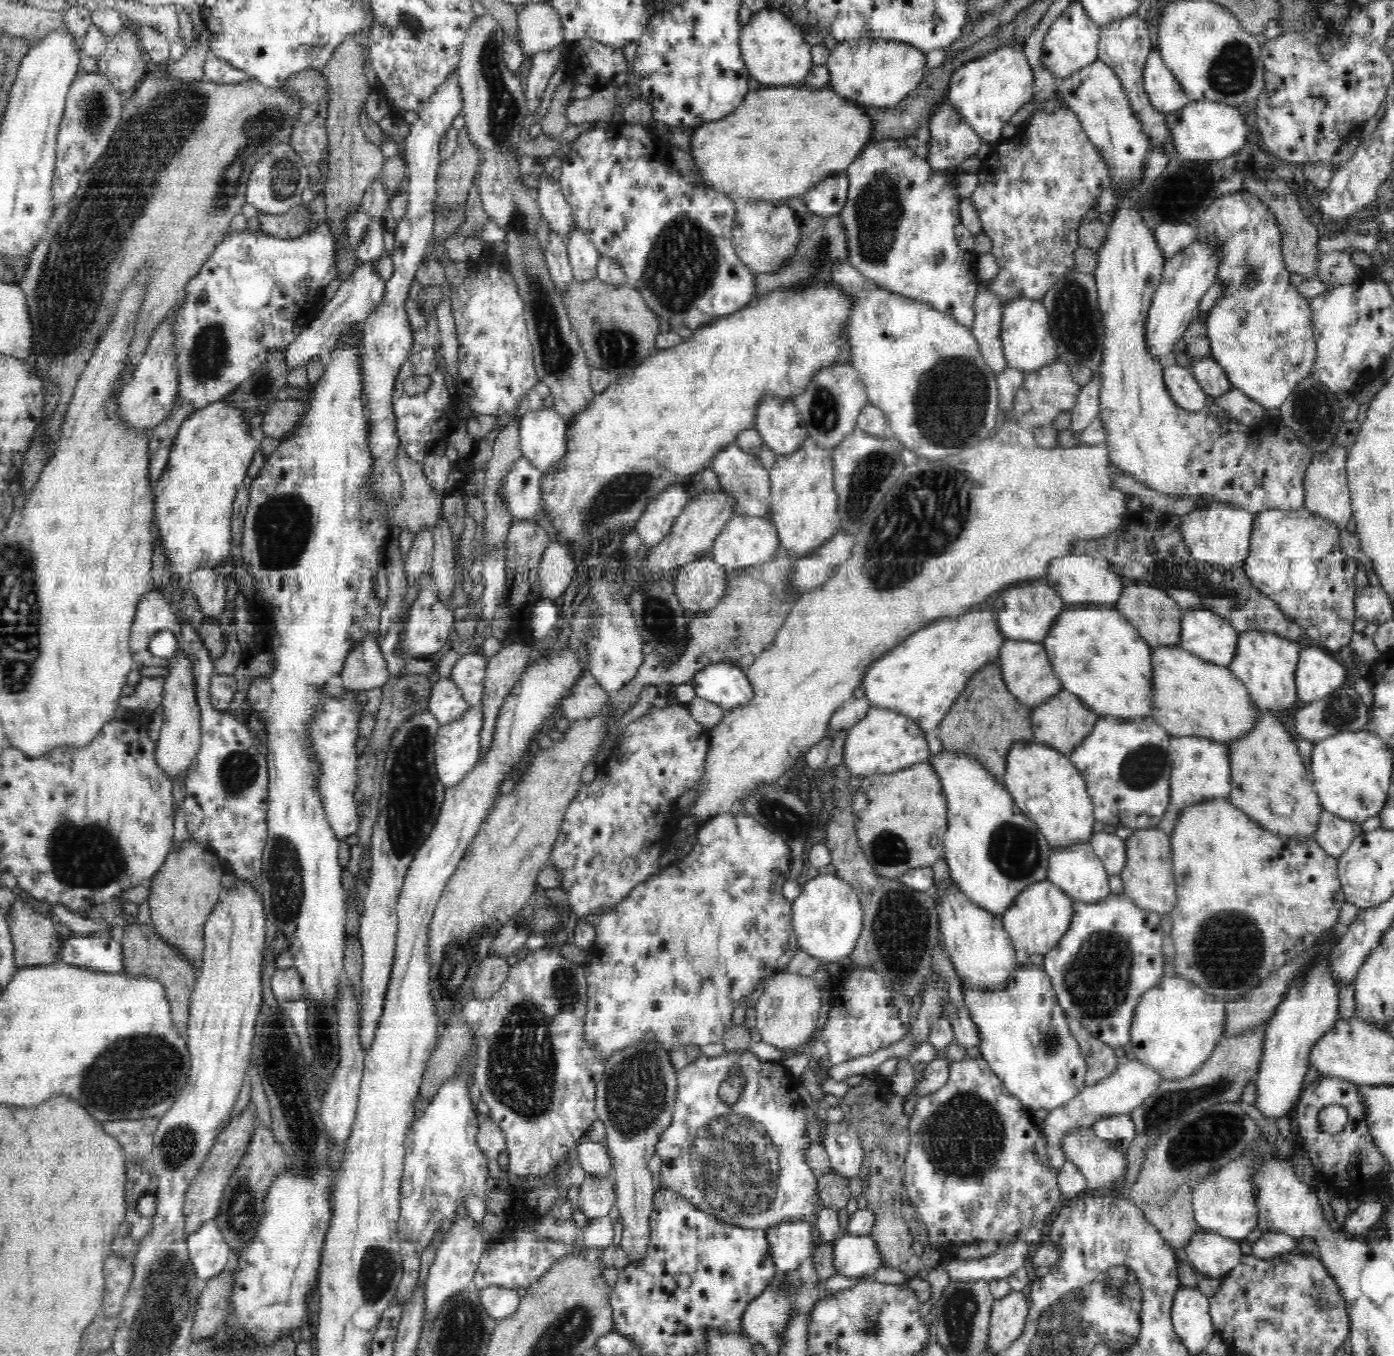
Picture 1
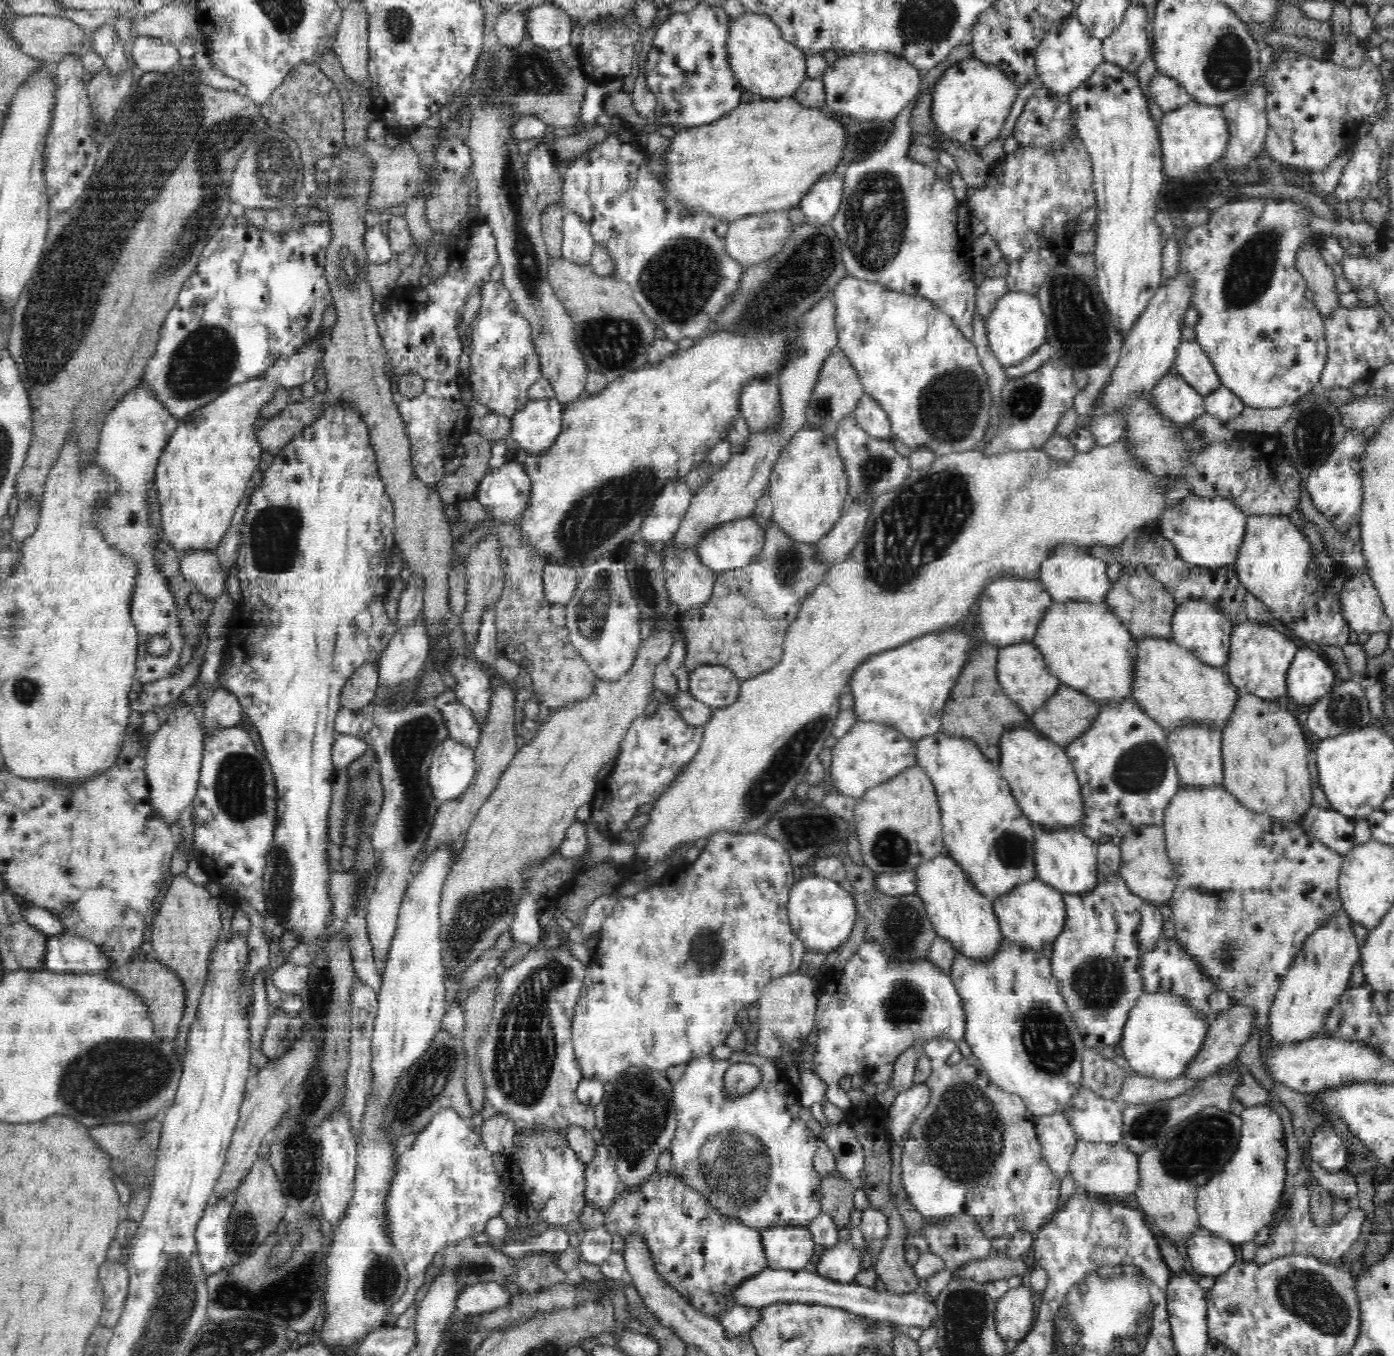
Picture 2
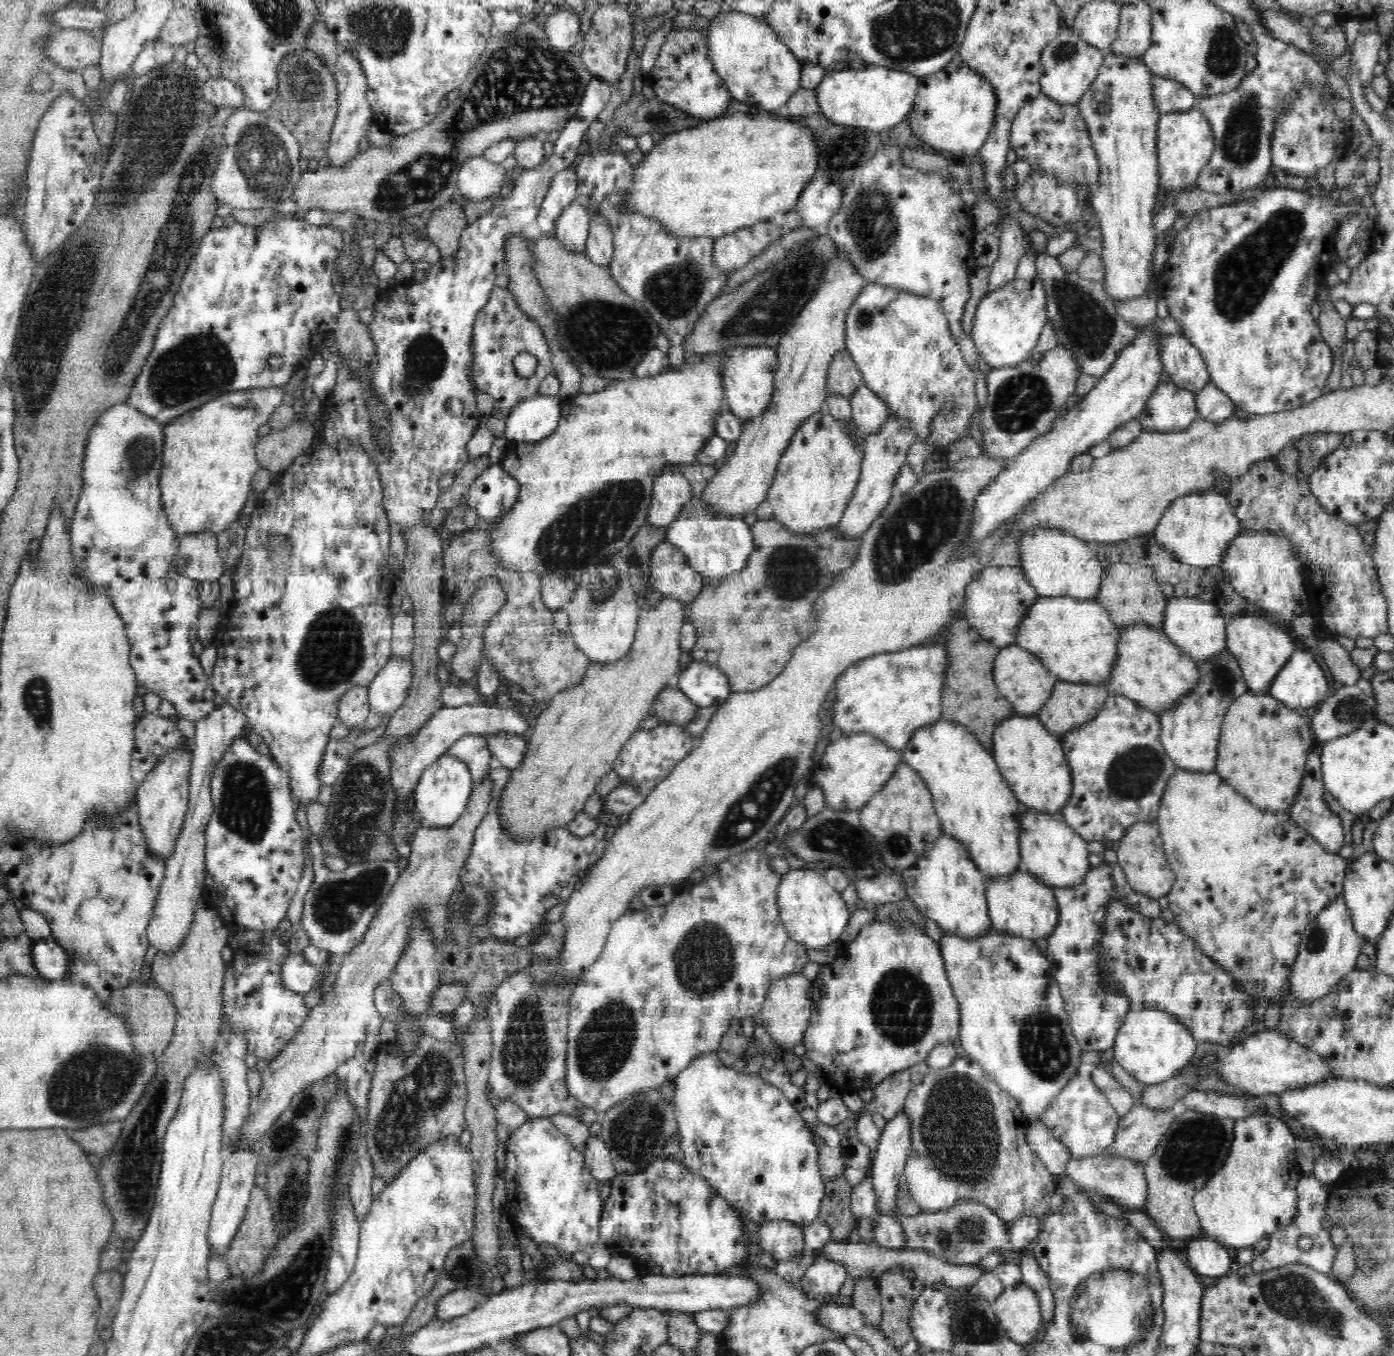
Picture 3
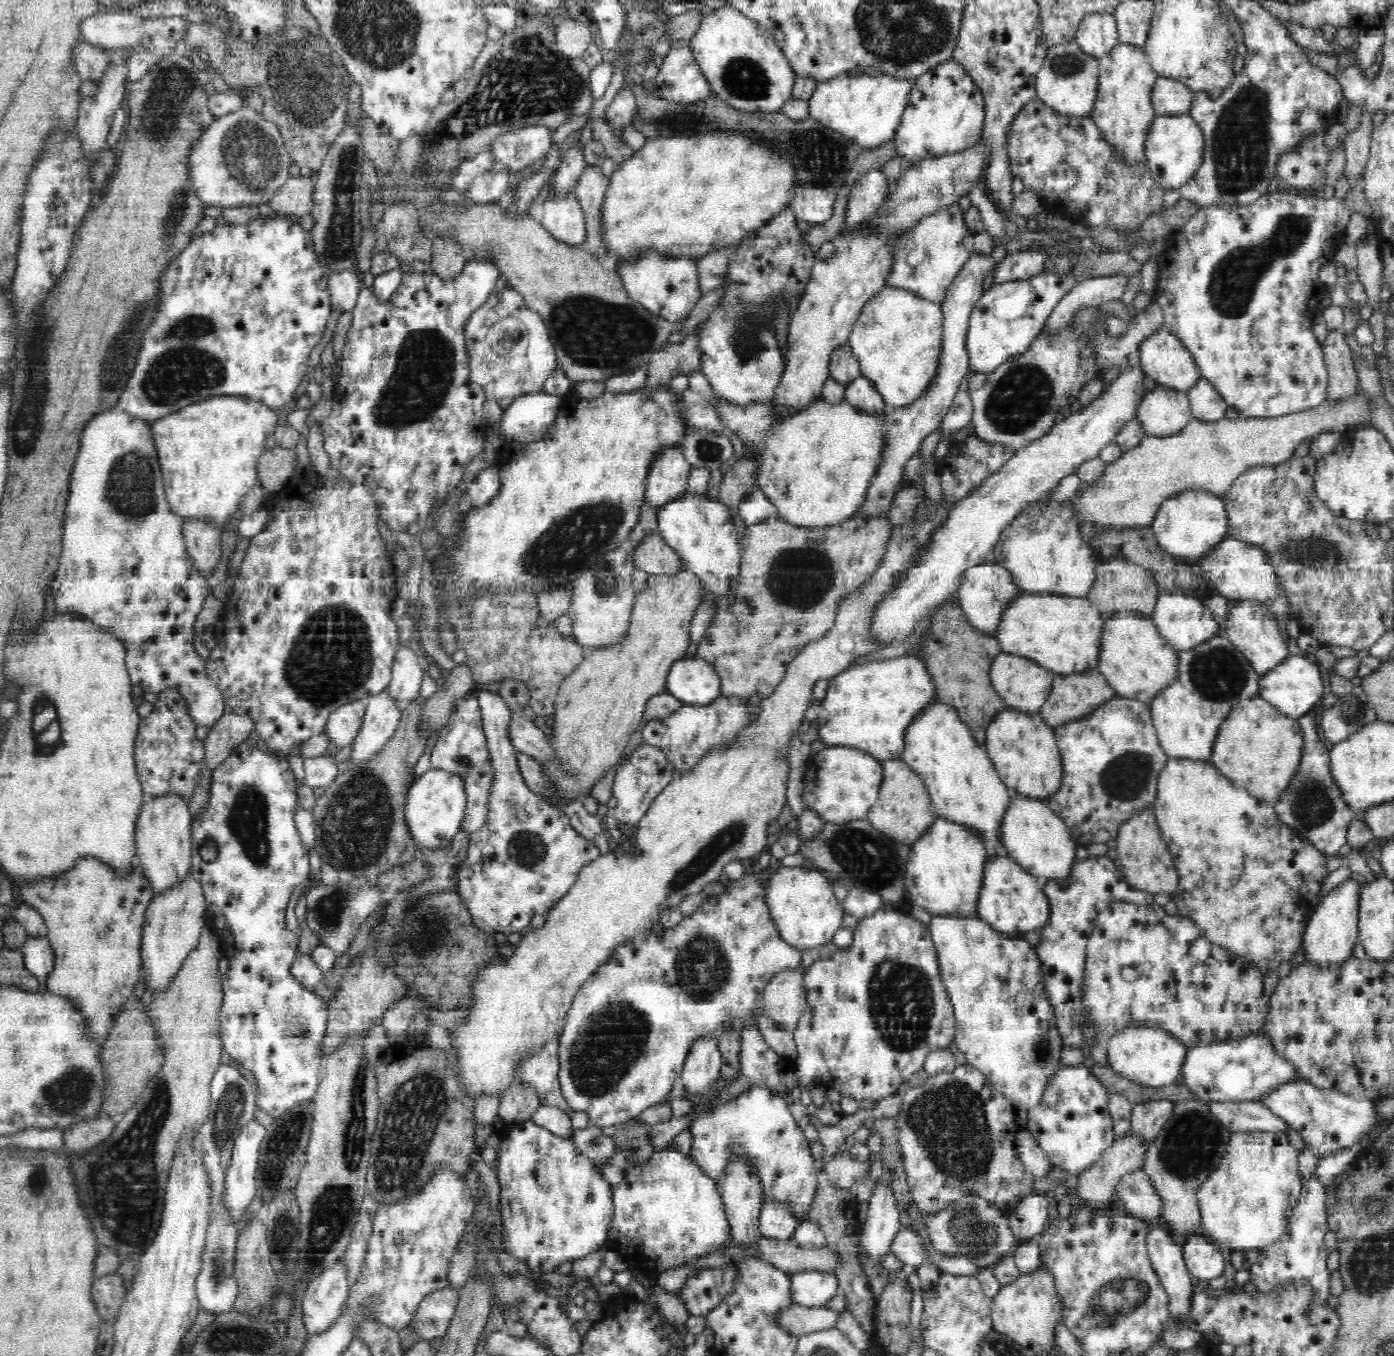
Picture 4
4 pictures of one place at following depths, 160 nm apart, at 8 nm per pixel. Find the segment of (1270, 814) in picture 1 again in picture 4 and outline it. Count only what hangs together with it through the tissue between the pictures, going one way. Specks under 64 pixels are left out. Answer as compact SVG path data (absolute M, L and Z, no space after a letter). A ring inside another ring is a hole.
M1259 695L1234 707L1220 727L1208 762L1256 798L1275 802L1301 762L1304 731L1296 717L1286 716Z

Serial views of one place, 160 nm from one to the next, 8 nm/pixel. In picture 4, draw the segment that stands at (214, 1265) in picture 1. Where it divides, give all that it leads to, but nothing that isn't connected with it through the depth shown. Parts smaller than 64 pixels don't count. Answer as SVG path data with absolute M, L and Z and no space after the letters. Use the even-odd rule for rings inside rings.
M256 1118L250 1119L233 1144L232 1158L224 1176L224 1205L228 1207L230 1217L236 1224L256 1194L254 1178L264 1136L265 1126L256 1121Z

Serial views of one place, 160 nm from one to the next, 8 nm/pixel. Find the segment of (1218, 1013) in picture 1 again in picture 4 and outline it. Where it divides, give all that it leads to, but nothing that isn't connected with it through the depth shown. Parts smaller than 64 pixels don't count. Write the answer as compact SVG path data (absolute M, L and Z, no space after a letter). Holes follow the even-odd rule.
M1138 1025L1116 1032L1108 1038L1107 1064L1124 1078L1142 1086L1166 1086L1176 1081L1182 1072L1189 1046L1156 1025Z

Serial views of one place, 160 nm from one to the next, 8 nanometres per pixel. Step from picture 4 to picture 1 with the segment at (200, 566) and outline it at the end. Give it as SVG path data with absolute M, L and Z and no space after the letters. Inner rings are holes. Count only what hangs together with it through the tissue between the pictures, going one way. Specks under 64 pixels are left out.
M202 568L200 571L190 572L185 578L190 592L200 603L204 618L212 617L219 622L219 616L226 604L224 575L214 569Z

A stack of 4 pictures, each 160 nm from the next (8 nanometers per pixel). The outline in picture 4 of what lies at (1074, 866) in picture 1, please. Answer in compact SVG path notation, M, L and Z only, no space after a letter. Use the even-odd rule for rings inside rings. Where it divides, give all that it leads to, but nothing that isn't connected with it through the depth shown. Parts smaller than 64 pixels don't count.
M1024 795L1013 797L1002 822L1000 839L1004 843L1007 856L1038 878L1065 883L1078 861L1075 853L1079 846L1077 841L1073 839L1062 817L1042 800L1030 799Z

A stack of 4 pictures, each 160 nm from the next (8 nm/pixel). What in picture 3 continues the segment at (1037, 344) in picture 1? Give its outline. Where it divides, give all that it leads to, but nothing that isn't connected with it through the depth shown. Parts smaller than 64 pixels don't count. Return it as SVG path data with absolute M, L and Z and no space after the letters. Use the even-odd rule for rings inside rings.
M1040 275L1030 280L1015 278L1008 284L988 292L977 304L972 331L969 334L982 360L991 369L1020 364L1030 357L1045 328L1046 291Z

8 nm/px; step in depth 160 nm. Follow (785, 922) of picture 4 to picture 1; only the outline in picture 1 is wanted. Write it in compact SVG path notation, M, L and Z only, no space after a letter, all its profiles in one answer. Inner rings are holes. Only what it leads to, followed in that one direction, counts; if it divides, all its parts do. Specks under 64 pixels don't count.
M833 870L821 871L806 881L793 902L792 917L798 947L823 963L836 963L850 956L861 938L864 916L857 892Z

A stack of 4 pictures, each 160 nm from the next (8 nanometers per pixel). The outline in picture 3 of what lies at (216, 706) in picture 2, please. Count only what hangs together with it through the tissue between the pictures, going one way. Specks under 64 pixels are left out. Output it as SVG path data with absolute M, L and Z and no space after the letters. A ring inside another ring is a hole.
M227 703L195 722L195 738L192 741L193 764L189 776L189 809L170 858L165 860L165 880L161 884L154 916L147 929L149 946L153 946L159 952L174 952L180 948L192 924L196 900L202 897L203 889L206 887L205 830L212 812L211 772L226 752L227 746L236 738L243 736L246 722L246 715Z

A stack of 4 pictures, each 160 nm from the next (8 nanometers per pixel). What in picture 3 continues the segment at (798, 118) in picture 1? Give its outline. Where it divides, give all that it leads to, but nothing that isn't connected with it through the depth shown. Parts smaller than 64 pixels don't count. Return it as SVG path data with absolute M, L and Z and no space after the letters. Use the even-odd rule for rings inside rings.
M753 110L746 114L731 114L727 117L718 117L708 124L702 124L698 128L680 130L680 132L667 135L658 141L652 150L649 150L638 163L638 188L634 188L634 200L638 200L638 212L654 212L654 216L662 216L674 232L682 232L682 236L712 236L722 238L727 233L734 232L738 228L746 228L759 224L759 222L780 219L783 214L794 210L795 204L801 198L801 192L806 183L813 178L818 168L818 149L811 130L803 124L798 124L787 111L777 110L768 113Z

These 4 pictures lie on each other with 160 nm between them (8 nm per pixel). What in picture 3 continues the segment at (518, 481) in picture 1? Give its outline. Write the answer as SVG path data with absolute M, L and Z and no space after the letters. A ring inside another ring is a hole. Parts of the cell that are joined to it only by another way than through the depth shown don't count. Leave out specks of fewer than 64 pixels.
M491 465L475 481L470 486L467 505L476 509L482 524L496 522L518 502L520 485L502 465Z

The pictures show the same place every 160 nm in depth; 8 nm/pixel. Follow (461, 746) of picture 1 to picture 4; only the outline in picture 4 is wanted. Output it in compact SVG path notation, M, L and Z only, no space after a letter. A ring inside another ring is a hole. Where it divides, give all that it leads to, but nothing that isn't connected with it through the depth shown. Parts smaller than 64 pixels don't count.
M431 768L413 781L405 798L405 819L419 848L438 849L449 845L459 832L465 815L465 781L448 769Z

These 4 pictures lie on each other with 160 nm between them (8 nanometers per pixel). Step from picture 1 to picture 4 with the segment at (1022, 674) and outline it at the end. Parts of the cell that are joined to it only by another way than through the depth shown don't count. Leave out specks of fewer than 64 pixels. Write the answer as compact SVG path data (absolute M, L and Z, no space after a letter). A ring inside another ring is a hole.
M1000 652L995 656L989 672L989 679L995 691L1006 702L1007 708L1026 713L1038 713L1048 701L1052 680L1055 677L1056 674L1038 663L1030 662L1028 658L1010 652Z

